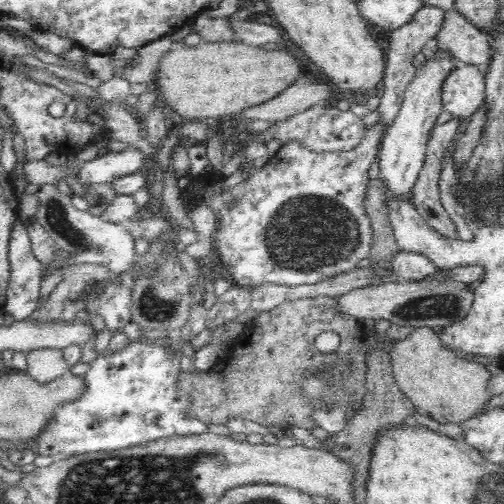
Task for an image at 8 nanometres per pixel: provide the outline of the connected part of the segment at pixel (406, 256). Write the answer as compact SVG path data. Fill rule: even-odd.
M402 252L395 254L392 262L393 272L401 282L419 281L433 275L437 266L422 254Z

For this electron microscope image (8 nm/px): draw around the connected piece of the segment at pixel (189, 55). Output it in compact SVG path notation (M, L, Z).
M216 41L201 43L196 46L175 45L174 48L162 56L155 87L158 89L159 100L182 117L194 120L214 118L229 119L245 108L262 104L283 93L288 86L292 86L303 75L302 66L296 56L288 50L264 50L261 45L249 45L242 41Z

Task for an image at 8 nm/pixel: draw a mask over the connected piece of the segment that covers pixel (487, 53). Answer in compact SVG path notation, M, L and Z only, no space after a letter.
M453 9L446 10L444 26L436 36L440 49L452 52L459 64L489 66L494 60L494 49L489 36L468 22Z

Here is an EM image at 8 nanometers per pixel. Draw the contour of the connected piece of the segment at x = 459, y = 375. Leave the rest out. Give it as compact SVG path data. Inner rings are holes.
M430 327L414 328L404 339L393 341L390 358L396 385L402 390L408 401L414 404L419 414L429 416L439 423L453 422L460 424L463 420L469 419L480 412L486 403L493 398L488 393L488 387L486 387L490 372L486 370L485 366L479 363L467 362L462 356L451 351L442 342L440 334L436 334Z

